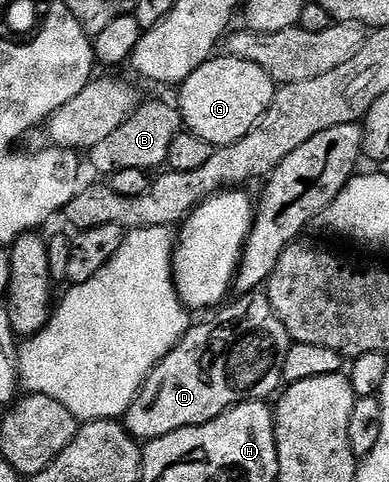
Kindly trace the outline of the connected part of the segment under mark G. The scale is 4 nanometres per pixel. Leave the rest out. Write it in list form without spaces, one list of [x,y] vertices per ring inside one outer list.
[[[214,56],[203,62],[179,86],[179,112],[184,128],[214,147],[235,143],[247,136],[259,123],[259,119],[271,107],[277,90],[278,86],[271,75],[263,71],[263,67],[238,57]]]

